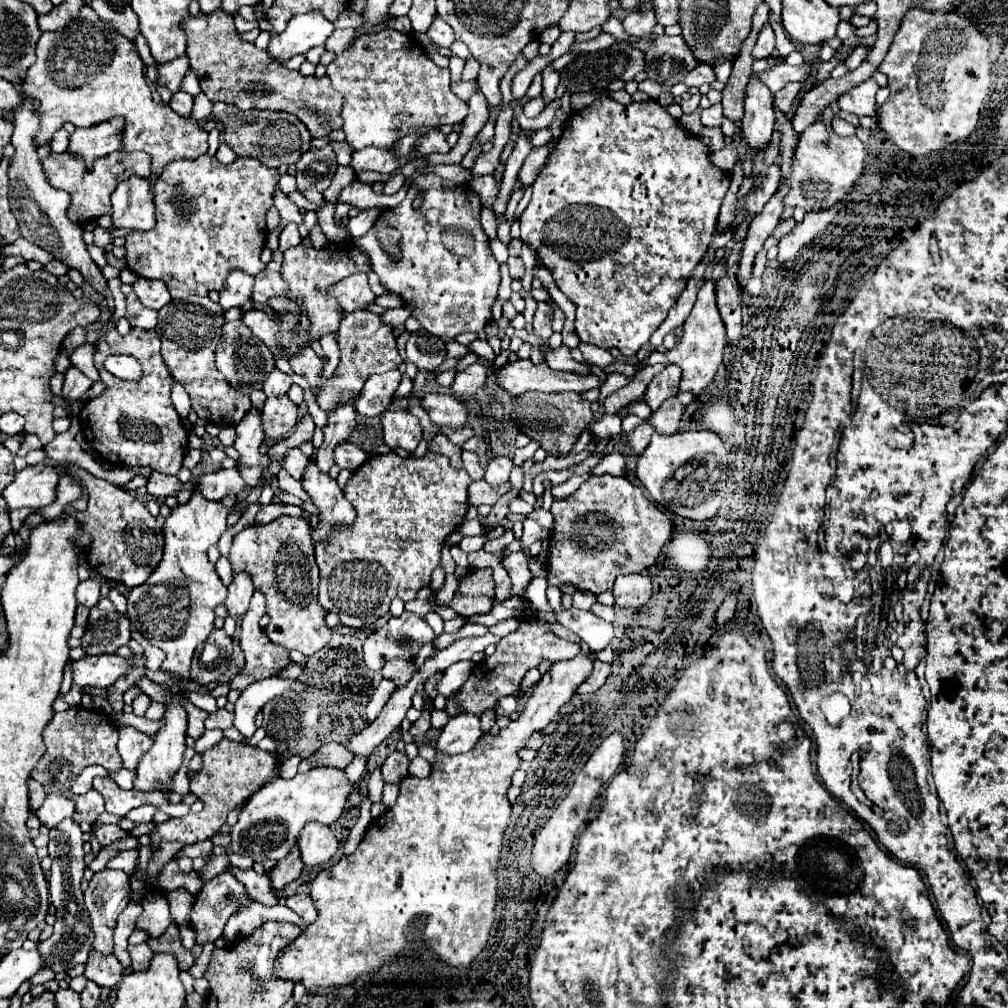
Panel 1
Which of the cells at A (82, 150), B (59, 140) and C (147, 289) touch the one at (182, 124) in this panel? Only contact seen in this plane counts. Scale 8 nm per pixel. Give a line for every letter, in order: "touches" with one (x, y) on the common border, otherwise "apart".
A: touches (107, 120)
B: touches (54, 133)
C: apart

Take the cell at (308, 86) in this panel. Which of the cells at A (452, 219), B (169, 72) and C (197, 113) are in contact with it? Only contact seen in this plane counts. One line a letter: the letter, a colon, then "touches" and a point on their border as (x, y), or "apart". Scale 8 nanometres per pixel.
A: apart
B: touches (188, 60)
C: touches (207, 97)

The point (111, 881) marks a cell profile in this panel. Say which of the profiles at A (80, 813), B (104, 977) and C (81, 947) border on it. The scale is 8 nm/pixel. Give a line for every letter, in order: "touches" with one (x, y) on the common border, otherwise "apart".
A: apart
B: touches (101, 952)
C: touches (88, 919)

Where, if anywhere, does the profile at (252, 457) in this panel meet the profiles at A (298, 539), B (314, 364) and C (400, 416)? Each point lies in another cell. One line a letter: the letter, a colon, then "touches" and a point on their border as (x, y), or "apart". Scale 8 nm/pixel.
A: apart
B: apart
C: apart

